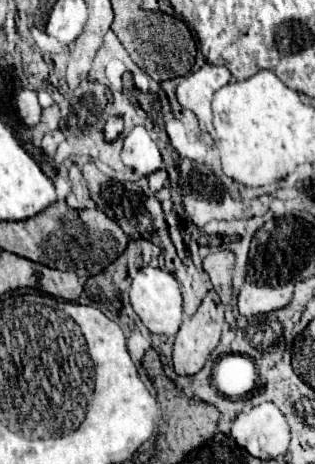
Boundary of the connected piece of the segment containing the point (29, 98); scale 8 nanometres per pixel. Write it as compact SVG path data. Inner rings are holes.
M23 89L19 95L17 95L17 109L19 109L19 115L23 119L23 123L27 127L33 127L39 123L41 119L41 105L37 101L37 93L31 91L31 89Z

